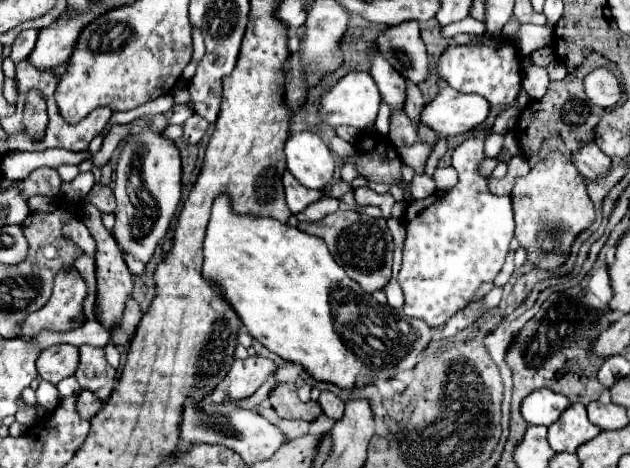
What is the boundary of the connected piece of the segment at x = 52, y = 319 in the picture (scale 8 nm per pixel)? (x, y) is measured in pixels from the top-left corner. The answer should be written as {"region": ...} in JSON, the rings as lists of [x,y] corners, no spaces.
{"region":[[[78,271],[58,273],[50,301],[46,303],[46,307],[26,317],[22,331],[30,331],[32,337],[42,329],[70,331],[78,327],[74,319],[80,319],[82,323],[86,321],[86,317],[82,317],[84,297],[86,297],[86,285]]]}

